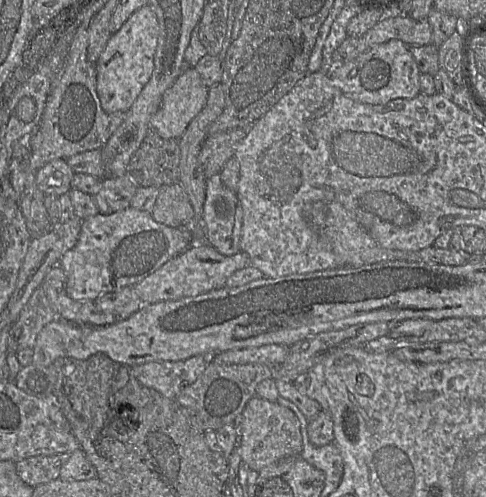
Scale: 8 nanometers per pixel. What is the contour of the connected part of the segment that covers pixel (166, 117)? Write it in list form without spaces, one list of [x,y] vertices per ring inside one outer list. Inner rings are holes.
[[[189,67],[179,75],[172,87],[167,89],[158,111],[150,120],[151,130],[164,139],[180,139],[189,123],[201,112],[207,102],[209,88],[206,87],[194,67]]]

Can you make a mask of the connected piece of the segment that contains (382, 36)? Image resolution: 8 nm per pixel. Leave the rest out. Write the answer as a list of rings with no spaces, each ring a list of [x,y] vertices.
[[[385,15],[364,35],[366,44],[374,46],[398,39],[408,46],[432,44],[432,29],[427,19],[415,20],[406,15]]]

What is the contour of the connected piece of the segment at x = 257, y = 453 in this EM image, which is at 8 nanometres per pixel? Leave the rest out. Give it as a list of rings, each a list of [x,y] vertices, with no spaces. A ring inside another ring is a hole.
[[[255,395],[246,404],[238,421],[238,452],[246,466],[260,471],[289,457],[300,455],[303,439],[298,418],[288,407]]]

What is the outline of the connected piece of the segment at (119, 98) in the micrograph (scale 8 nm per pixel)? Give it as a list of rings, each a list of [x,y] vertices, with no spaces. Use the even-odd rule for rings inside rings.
[[[145,4],[111,35],[97,62],[97,94],[105,112],[127,112],[148,83],[154,70],[159,31],[156,14]]]

